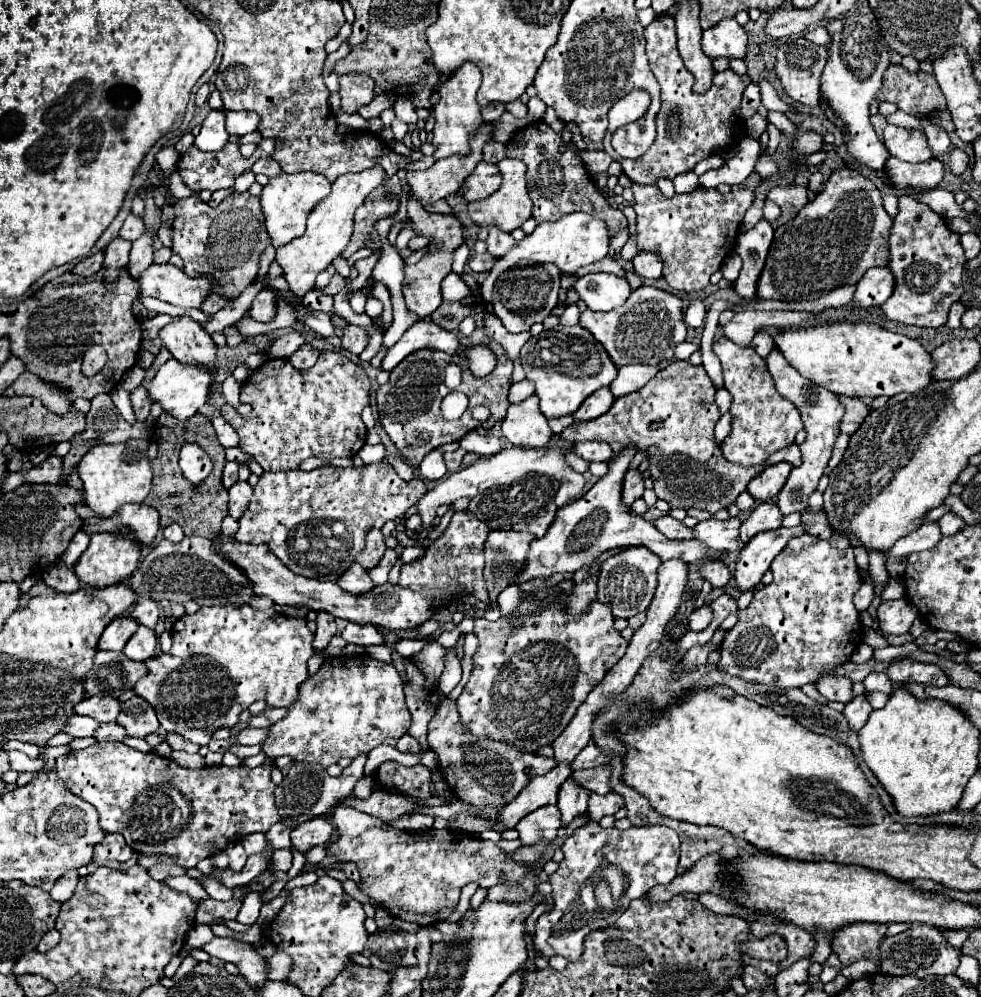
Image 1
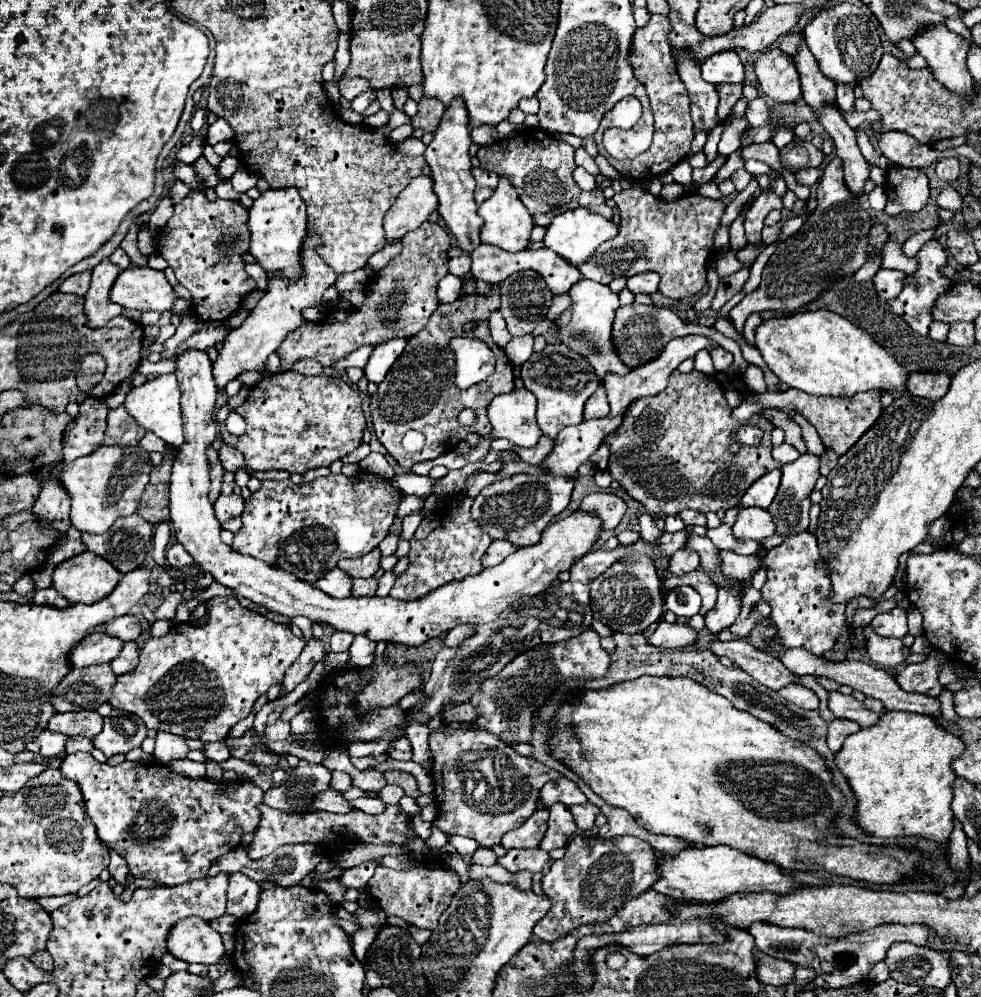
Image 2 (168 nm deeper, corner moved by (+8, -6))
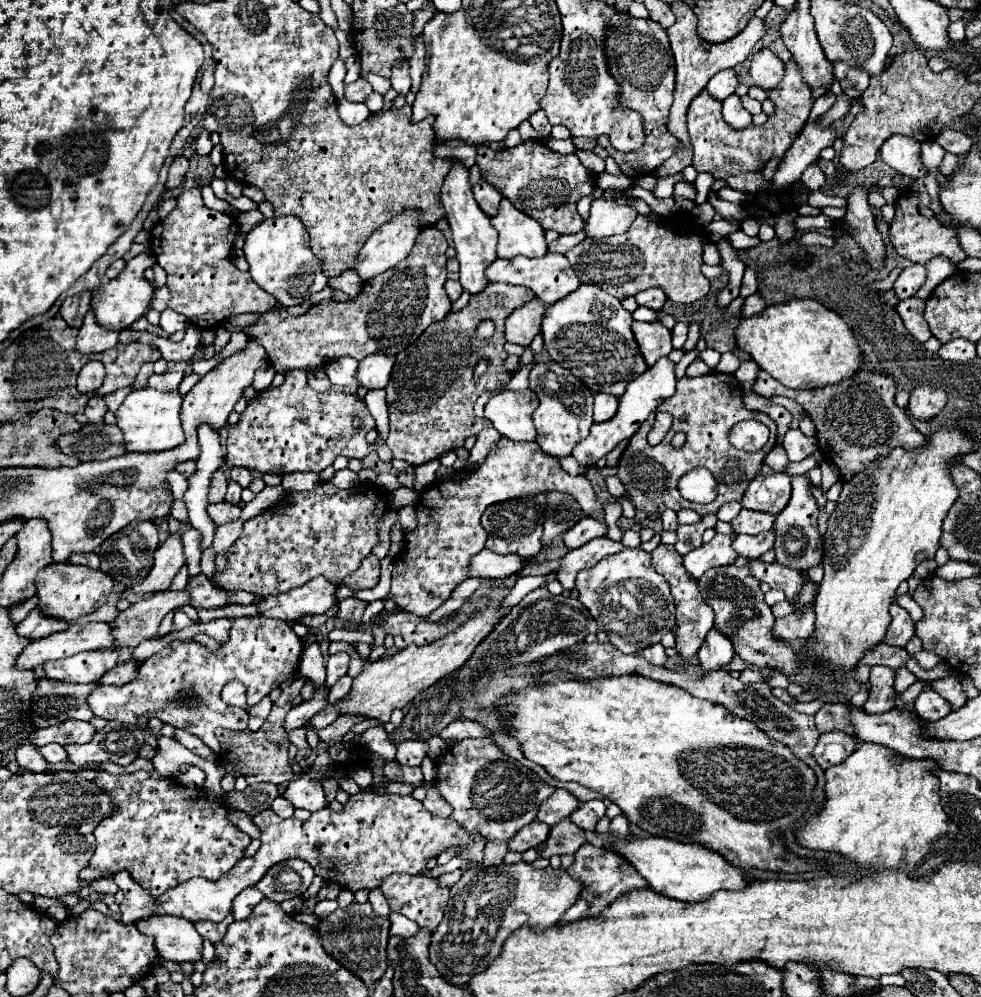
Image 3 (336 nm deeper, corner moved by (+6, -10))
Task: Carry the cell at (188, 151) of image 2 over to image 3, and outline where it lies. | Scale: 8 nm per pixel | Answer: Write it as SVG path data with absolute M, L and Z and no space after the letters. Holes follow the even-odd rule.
M176 156L176 160L174 160L172 166L170 166L166 186L168 186L168 188L176 188L176 186L180 186L182 180L184 180L184 176L186 176L186 172L188 172L188 166L190 166L190 160L188 160L188 158L184 158L184 156Z

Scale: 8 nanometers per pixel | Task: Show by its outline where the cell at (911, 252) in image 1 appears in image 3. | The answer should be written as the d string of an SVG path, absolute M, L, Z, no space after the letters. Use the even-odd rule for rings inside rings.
M906 298L906 300L900 300L896 310L904 322L904 326L908 328L908 332L920 340L920 342L926 342L932 334L930 334L930 328L924 320L924 306L926 306L926 300L922 298Z

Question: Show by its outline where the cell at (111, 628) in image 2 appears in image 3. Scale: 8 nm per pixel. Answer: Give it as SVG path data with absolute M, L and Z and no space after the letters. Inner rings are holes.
M108 622L70 624L68 630L34 640L18 658L18 668L38 668L46 660L72 656L84 650L98 650L112 646L112 628Z

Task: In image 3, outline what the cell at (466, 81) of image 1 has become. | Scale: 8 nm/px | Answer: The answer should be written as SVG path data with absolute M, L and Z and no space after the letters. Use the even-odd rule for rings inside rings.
M452 160L452 170L448 172L444 186L442 186L442 206L446 210L446 220L450 224L452 236L454 236L454 248L458 252L460 262L460 284L470 294L478 294L484 290L488 280L484 280L484 268L490 264L490 260L496 260L496 228L490 224L490 218L484 216L480 206L476 204L472 196L472 184L468 168L460 160Z

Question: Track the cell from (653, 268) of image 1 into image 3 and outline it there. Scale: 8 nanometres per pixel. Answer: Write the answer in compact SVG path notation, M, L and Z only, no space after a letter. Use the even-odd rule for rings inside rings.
M660 288L642 290L642 292L638 292L634 298L636 298L636 302L638 302L640 306L648 306L648 308L652 308L652 310L660 310L662 304L664 304L664 300L666 300L664 290L660 290Z

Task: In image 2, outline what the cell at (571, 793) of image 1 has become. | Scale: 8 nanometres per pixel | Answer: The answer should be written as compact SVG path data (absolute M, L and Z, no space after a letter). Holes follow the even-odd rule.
M554 804L550 808L550 820L548 820L548 832L542 838L540 848L550 852L552 848L564 848L570 838L576 832L576 824L574 818L570 814L570 808L566 808L564 804Z

